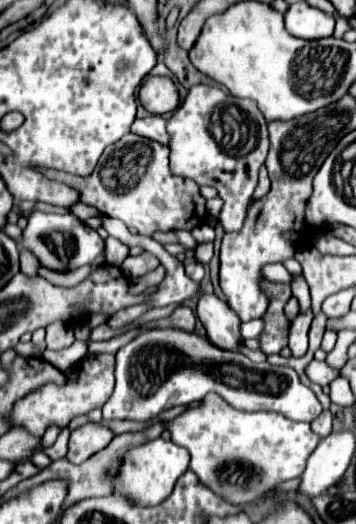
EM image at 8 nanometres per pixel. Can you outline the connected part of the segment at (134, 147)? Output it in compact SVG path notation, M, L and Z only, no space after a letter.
M134 133L124 135L114 145L106 147L94 173L88 177L76 177L68 173L50 171L50 177L64 181L80 193L80 201L94 205L106 217L114 217L126 223L128 229L140 235L152 235L152 231L174 231L194 227L206 221L206 201L198 191L198 185L188 177L178 177L168 165L170 149L156 141L138 137Z

